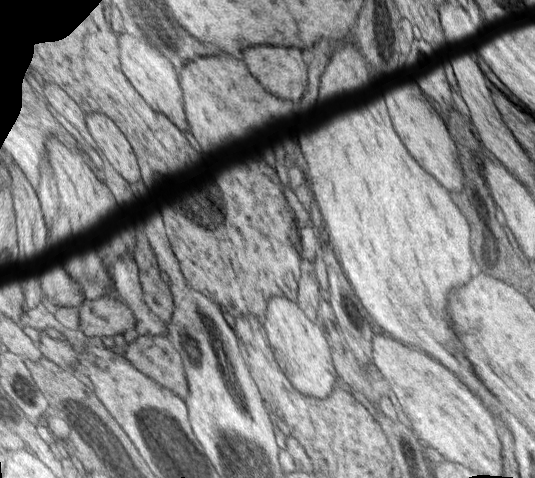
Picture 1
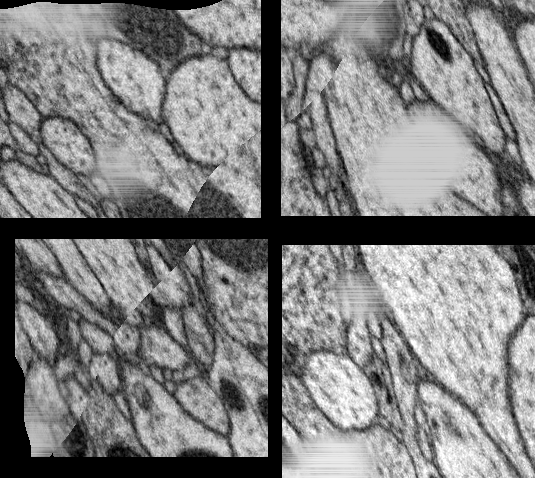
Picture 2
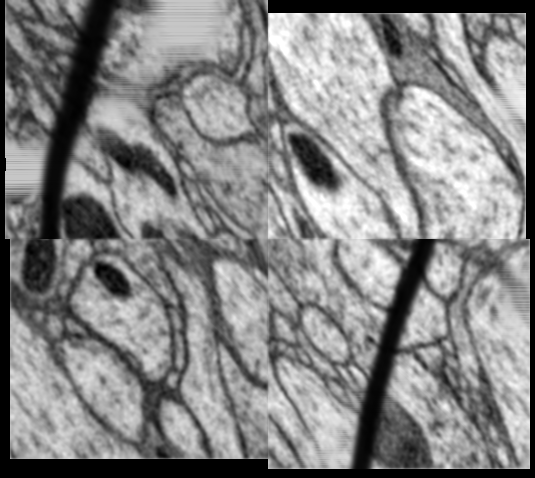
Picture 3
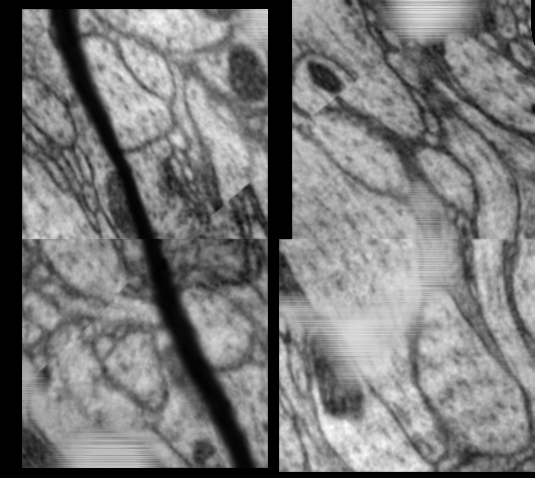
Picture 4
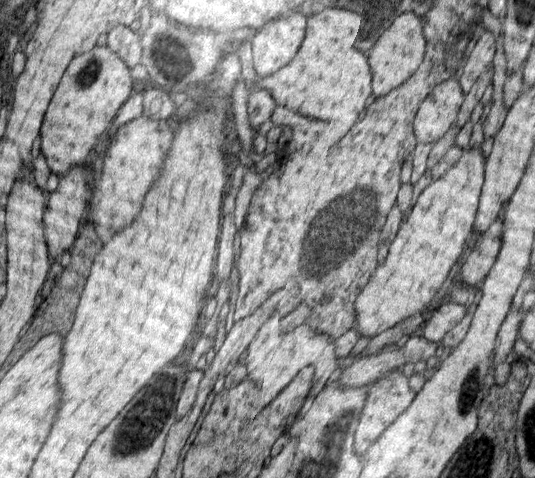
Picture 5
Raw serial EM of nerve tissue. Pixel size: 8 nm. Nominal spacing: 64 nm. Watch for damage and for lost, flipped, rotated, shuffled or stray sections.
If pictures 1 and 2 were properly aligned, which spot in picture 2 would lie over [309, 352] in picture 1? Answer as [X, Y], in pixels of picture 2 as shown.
[359, 398]

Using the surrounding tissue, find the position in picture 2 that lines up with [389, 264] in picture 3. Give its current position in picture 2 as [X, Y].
[145, 72]

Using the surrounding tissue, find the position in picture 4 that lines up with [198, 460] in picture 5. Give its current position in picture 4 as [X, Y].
[283, 440]

